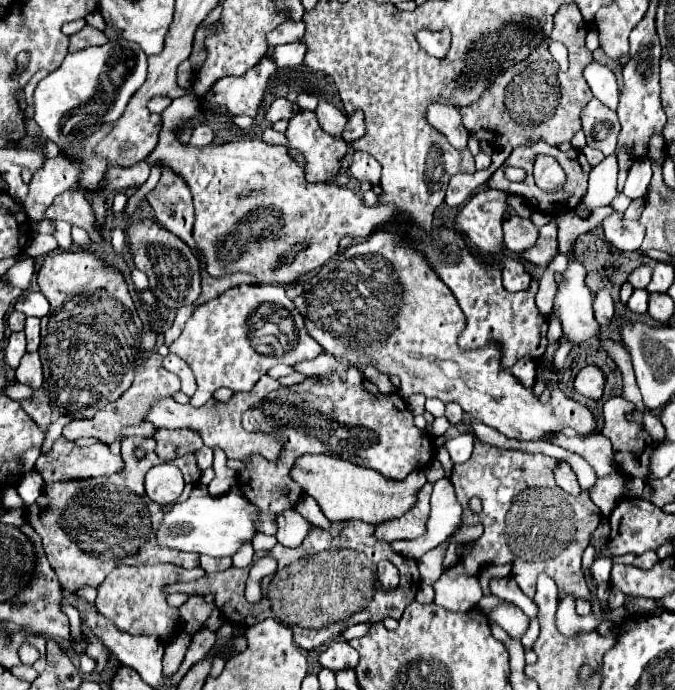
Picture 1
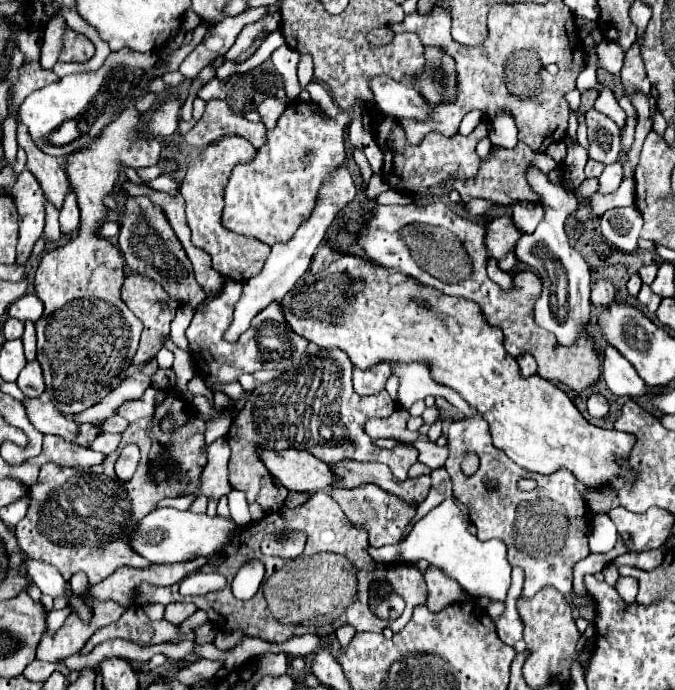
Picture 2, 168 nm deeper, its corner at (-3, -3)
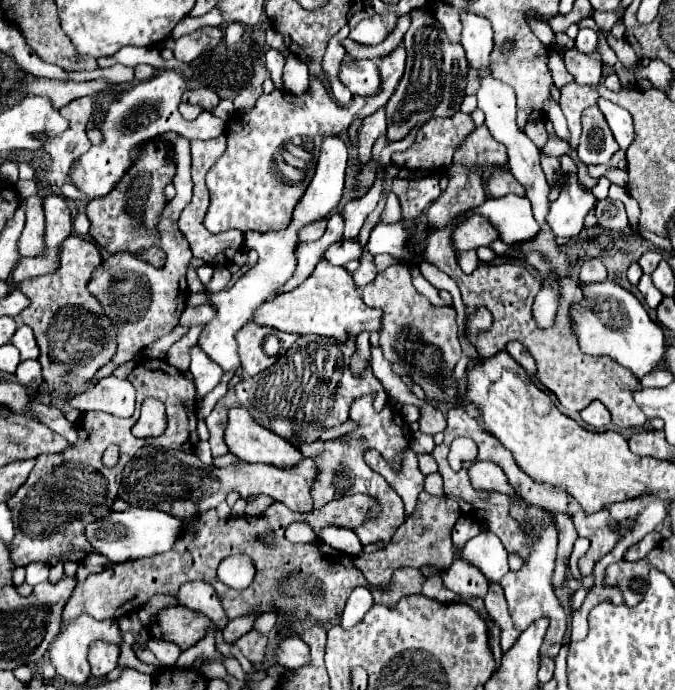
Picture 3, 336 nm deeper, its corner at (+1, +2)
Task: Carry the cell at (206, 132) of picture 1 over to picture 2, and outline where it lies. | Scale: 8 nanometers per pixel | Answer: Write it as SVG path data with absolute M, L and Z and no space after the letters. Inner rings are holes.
M211 99L205 103L205 113L201 121L187 135L183 135L181 141L191 147L203 149L225 135L239 135L251 141L253 147L261 147L265 143L265 131L267 129L263 123L251 123L235 115L229 109L227 101Z

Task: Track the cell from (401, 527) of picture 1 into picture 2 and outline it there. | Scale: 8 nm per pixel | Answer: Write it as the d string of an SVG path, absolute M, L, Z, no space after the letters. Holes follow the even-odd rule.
M359 485L355 489L333 489L331 497L339 503L339 507L349 517L351 523L367 529L371 547L383 547L383 545L399 543L399 539L403 535L403 529L407 527L407 523L415 515L415 507L407 505L403 499L383 491L377 485Z

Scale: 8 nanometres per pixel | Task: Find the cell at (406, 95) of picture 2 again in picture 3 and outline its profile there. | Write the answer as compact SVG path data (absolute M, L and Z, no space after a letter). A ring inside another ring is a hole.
M355 60L341 64L341 82L357 96L375 96L381 90L381 74L375 60Z

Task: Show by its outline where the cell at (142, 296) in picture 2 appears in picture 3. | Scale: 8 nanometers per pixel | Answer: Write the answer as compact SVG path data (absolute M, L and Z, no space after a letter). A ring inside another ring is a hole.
M180 136L173 145L173 151L177 154L177 174L173 178L175 184L175 198L169 202L169 206L163 212L163 220L159 222L161 232L161 248L167 250L167 264L163 268L153 268L141 260L105 260L91 278L91 294L97 296L97 300L103 304L105 314L111 320L121 320L123 332L119 334L119 346L117 354L109 364L105 364L97 374L95 380L103 376L111 376L113 370L125 362L131 362L135 354L139 354L147 344L153 344L161 336L169 334L177 324L179 316L185 308L185 294L189 294L185 272L193 258L191 248L183 234L177 230L175 220L179 218L181 210L191 202L191 155L190 142Z

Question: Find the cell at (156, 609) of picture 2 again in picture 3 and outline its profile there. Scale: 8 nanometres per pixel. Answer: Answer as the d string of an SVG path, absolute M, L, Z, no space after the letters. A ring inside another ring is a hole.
M124 633L123 639L124 642L120 646L118 666L133 668L145 674L154 674L156 672L156 668L153 664L144 664L136 657L132 649L132 646L135 643L135 636L133 635L133 633Z

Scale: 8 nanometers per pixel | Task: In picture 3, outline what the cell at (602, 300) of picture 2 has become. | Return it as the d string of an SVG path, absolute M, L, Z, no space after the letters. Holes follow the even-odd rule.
M587 260L581 266L581 274L579 274L583 284L593 284L593 282L605 282L607 280L607 270L599 260Z

